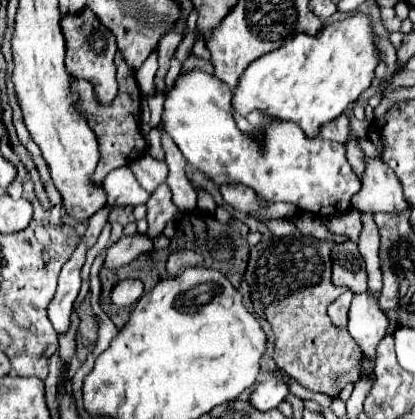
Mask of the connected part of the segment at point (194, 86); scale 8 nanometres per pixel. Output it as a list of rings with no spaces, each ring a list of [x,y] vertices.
[[[191,70],[187,74],[179,74],[173,88],[165,94],[165,110],[163,110],[163,130],[171,136],[171,140],[177,144],[181,154],[187,162],[191,162],[195,168],[199,168],[203,174],[207,174],[215,184],[225,182],[241,182],[245,186],[251,186],[259,196],[267,198],[269,202],[289,202],[297,204],[297,208],[317,214],[317,216],[335,216],[351,208],[351,198],[357,194],[357,188],[361,188],[359,178],[353,174],[347,158],[345,158],[345,144],[329,142],[329,140],[309,140],[301,128],[293,122],[279,122],[267,118],[261,112],[255,112],[255,124],[263,126],[263,136],[253,138],[247,134],[241,134],[233,120],[233,108],[231,108],[231,88],[217,80],[213,74]]]

